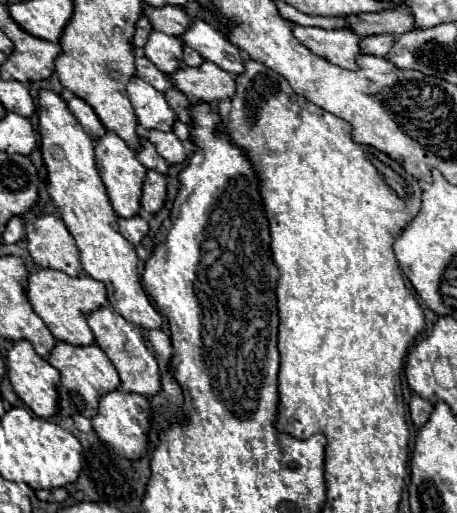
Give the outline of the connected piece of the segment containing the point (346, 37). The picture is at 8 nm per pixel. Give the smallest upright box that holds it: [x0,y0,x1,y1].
[292,24,360,70]

